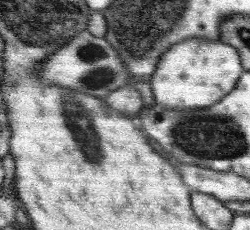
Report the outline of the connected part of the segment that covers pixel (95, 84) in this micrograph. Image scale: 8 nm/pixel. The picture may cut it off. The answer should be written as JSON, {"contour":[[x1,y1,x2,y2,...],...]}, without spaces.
{"contour":[[87,30,68,40,68,43,56,49,52,55,40,63,38,78,42,84,54,84,68,91,82,92,94,98,105,99,110,92,126,86,130,82,130,72,126,72,118,52,106,38,92,36]]}

